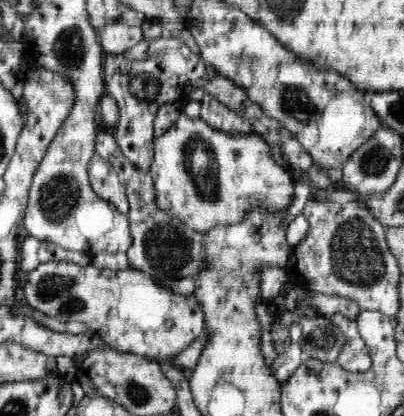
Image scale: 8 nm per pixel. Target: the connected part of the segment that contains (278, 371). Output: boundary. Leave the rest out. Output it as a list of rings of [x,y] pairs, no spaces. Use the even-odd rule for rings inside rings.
[[[292,323],[288,328],[289,344],[286,352],[279,356],[273,364],[272,375],[278,379],[280,384],[284,384],[294,373],[298,367],[306,360],[306,356],[299,344],[302,334],[302,327],[298,323]]]

